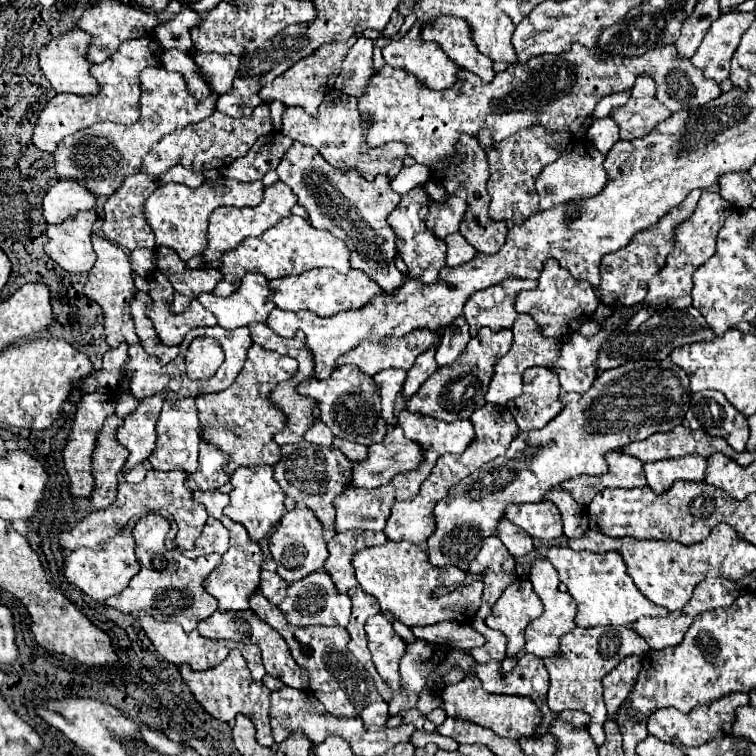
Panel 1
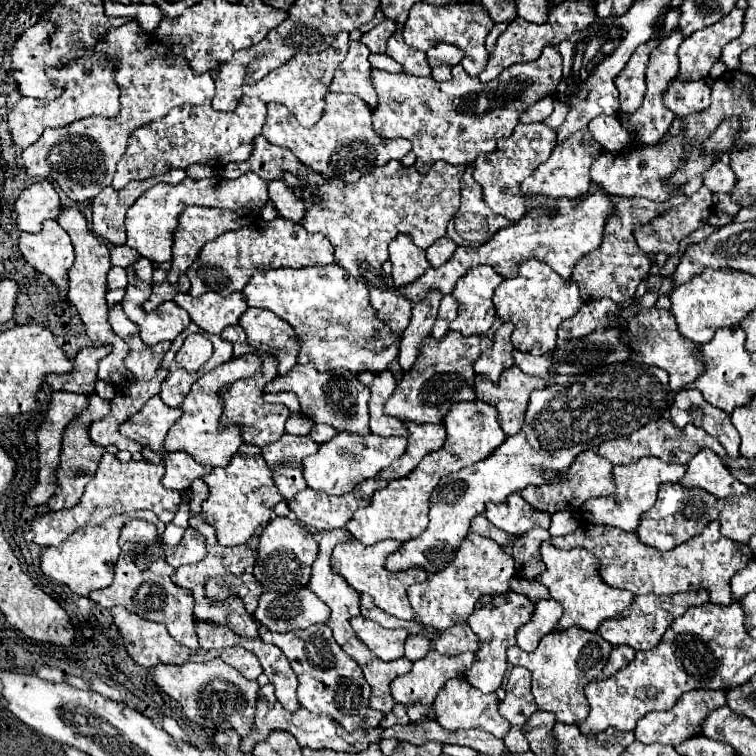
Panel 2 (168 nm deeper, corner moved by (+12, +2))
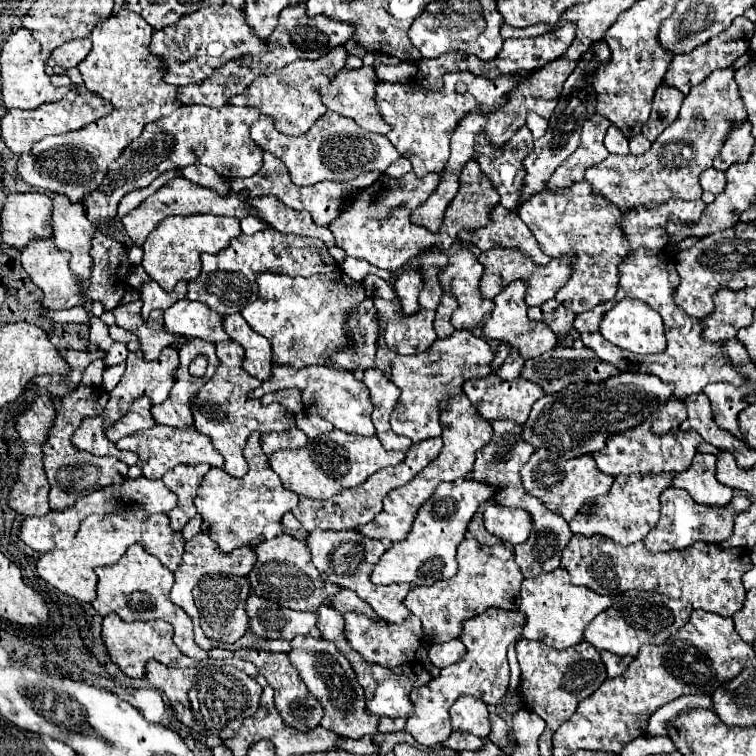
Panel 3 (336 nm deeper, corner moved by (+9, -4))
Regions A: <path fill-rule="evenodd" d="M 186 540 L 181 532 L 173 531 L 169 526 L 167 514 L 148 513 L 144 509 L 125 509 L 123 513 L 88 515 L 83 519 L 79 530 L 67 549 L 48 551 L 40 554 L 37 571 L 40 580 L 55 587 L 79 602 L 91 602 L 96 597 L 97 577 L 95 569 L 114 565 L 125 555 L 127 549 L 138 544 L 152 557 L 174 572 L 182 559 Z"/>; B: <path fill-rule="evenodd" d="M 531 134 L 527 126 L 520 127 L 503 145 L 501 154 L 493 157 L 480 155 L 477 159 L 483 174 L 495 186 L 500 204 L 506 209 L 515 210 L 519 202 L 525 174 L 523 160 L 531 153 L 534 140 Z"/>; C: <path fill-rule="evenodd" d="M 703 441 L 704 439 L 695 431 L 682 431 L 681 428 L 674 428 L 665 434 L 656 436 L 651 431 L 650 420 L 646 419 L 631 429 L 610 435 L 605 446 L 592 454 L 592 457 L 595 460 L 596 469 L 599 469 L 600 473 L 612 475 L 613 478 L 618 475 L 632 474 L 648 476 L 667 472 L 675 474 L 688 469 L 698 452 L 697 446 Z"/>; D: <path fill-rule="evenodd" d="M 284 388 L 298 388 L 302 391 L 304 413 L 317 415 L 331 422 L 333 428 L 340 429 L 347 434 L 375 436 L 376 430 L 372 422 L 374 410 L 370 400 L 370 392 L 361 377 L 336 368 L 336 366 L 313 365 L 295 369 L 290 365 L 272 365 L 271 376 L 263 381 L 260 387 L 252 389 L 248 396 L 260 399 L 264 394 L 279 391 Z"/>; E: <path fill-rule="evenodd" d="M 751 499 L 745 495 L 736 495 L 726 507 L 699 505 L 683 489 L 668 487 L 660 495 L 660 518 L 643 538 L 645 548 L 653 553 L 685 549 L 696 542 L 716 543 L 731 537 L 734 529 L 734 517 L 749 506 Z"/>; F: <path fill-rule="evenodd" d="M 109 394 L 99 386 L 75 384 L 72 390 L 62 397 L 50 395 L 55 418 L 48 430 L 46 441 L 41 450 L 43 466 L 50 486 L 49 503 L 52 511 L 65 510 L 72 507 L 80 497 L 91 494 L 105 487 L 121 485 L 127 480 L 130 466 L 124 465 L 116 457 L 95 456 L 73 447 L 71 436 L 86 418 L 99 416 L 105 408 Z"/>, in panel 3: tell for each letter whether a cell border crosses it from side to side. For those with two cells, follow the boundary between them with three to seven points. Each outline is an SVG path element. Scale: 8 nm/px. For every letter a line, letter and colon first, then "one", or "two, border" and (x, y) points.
A: one
B: one
C: one
D: one
E: one
F: one

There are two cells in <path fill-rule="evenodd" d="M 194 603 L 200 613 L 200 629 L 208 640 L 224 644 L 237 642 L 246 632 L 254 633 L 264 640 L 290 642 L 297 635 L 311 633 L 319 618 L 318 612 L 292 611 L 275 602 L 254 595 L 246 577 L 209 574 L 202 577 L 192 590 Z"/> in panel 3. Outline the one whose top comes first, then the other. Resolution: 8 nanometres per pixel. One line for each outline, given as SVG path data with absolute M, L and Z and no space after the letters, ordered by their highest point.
M209 574L202 577L192 590L194 603L200 613L200 629L208 640L220 641L224 644L237 642L248 632L248 616L246 601L251 587L246 577Z
M250 592L246 601L248 632L264 640L290 642L297 635L311 633L319 618L318 612L292 611Z

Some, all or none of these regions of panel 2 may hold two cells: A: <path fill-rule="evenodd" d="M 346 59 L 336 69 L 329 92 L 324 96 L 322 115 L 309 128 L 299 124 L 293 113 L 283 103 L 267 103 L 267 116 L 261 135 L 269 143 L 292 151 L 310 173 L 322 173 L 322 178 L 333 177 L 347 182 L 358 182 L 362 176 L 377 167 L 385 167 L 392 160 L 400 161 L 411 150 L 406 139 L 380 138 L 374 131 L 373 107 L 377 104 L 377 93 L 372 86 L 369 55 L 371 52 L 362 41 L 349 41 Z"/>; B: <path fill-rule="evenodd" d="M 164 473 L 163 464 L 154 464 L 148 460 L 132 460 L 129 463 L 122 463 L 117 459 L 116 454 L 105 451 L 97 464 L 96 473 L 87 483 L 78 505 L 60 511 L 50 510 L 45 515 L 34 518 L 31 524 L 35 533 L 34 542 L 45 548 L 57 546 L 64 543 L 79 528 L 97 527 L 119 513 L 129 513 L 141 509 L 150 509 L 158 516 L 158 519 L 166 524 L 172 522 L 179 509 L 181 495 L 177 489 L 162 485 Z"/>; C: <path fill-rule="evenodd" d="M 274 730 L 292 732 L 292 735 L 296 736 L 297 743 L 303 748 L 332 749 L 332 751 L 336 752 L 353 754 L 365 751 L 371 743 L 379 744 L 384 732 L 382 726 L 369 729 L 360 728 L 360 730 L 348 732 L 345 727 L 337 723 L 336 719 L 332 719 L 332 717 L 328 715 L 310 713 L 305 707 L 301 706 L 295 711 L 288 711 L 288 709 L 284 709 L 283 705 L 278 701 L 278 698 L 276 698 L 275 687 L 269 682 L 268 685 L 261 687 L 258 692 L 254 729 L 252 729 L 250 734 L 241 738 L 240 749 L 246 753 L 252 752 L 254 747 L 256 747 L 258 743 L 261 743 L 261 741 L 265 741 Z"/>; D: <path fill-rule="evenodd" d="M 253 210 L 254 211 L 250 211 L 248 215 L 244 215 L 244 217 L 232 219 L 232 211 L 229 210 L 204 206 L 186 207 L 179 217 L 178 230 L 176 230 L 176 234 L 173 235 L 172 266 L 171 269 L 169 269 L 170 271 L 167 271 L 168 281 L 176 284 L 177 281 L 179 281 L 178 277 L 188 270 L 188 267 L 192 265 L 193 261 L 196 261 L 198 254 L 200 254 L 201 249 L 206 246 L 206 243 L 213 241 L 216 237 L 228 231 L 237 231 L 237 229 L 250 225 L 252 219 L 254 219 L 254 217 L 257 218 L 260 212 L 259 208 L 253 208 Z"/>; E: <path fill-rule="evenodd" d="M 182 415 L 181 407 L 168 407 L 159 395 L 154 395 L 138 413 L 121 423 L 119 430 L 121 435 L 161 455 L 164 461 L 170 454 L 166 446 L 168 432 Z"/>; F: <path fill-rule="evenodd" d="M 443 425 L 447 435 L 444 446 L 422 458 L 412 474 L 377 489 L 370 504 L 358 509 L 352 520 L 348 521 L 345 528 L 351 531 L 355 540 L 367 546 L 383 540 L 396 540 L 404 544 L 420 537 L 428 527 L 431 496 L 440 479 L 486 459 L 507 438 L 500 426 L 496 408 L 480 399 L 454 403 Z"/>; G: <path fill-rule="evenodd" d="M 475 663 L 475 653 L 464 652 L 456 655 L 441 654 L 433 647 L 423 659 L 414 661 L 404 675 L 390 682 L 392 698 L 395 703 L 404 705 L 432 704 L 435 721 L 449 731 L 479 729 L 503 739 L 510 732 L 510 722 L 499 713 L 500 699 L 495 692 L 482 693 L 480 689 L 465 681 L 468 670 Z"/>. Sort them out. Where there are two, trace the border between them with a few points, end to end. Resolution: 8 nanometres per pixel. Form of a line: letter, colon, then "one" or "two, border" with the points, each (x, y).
A: two, border (329, 92), (356, 94), (371, 109)
B: one
C: one
D: one
E: one
F: one
G: two, border (464, 680), (462, 678), (450, 678), (437, 692), (433, 704)

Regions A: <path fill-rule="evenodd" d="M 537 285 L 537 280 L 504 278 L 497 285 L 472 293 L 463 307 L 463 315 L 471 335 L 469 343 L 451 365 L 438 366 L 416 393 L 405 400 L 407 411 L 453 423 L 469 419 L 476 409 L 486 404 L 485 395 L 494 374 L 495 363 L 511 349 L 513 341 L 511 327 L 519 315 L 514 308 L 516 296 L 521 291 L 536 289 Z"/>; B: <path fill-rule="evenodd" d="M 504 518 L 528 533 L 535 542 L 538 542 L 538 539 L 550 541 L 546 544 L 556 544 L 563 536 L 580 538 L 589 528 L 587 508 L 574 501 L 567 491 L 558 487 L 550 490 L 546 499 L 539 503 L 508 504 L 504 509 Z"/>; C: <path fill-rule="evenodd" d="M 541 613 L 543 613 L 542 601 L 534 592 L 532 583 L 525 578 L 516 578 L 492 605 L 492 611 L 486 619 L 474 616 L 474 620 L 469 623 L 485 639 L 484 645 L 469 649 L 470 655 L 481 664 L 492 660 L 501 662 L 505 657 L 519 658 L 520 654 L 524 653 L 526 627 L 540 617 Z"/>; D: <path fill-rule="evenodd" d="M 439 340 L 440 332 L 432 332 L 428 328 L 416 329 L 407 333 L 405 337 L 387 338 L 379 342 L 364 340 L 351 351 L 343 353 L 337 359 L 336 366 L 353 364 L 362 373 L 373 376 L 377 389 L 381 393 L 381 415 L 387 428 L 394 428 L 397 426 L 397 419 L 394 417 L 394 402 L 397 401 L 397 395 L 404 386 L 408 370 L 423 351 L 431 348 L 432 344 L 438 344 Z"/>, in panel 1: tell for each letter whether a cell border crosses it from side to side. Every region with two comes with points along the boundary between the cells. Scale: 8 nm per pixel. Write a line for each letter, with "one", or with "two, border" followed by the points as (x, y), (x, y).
A: two, border (510, 329), (501, 328), (495, 331), (484, 326), (471, 338)
B: two, border (546, 499), (557, 508), (561, 516), (564, 535)
C: two, border (485, 619), (483, 622), (487, 626), (498, 630), (505, 637), (505, 656)
D: two, border (407, 371), (391, 367), (379, 370), (372, 375)

